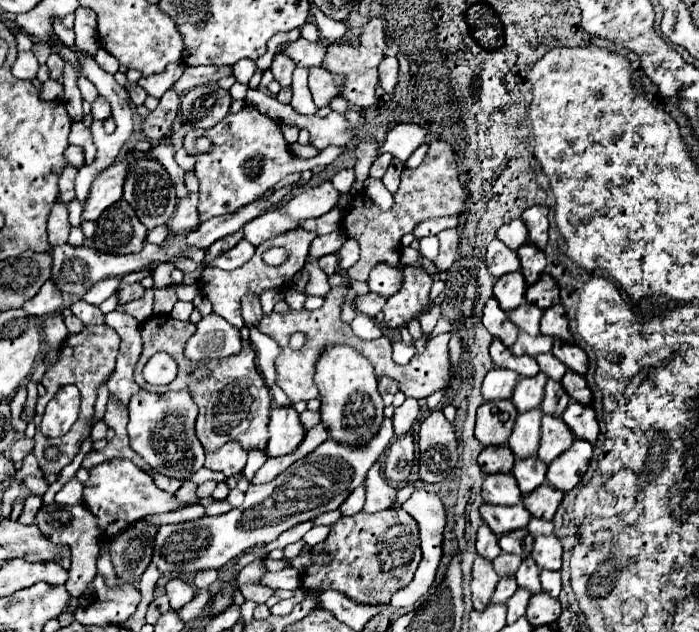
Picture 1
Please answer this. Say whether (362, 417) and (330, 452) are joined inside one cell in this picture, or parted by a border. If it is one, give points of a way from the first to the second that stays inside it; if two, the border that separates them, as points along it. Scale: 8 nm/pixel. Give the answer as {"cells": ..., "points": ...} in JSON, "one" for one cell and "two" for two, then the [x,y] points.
{"cells":"two","points":[[329,438],[333,439],[333,442],[345,443],[349,446],[366,445],[379,432],[380,425],[382,425],[385,418]]}

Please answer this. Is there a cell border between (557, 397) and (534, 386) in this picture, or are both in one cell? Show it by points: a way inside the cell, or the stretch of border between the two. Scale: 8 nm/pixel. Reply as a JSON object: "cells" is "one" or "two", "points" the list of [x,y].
{"cells":"two","points":[[540,408],[540,405],[542,404],[544,398],[545,386],[549,378]]}

